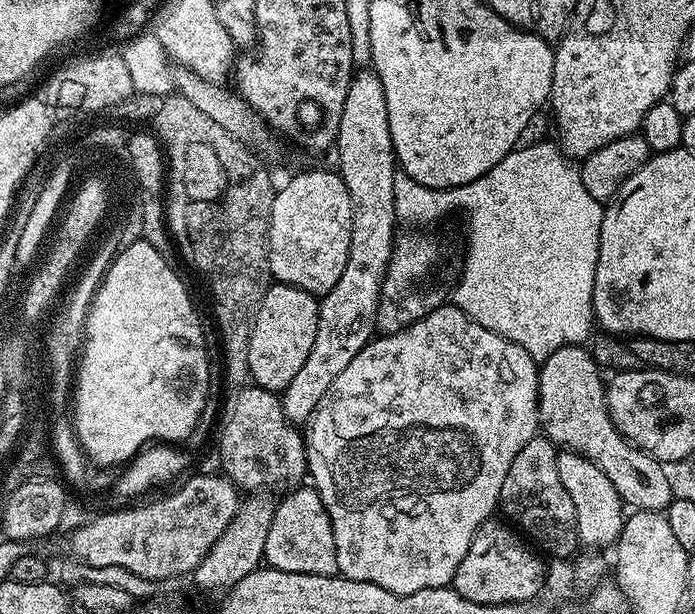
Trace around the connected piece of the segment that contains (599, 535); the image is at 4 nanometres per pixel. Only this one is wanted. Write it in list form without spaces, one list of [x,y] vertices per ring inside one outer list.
[[[561,451],[556,457],[558,462],[558,478],[562,478],[562,486],[566,486],[566,494],[574,502],[574,514],[578,518],[578,538],[588,550],[608,550],[619,540],[626,519],[626,505],[620,499],[618,490],[614,490],[614,482],[606,478],[604,471],[585,456],[576,452]]]

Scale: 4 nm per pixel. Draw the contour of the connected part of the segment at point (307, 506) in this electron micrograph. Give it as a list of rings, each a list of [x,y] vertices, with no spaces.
[[[304,487],[291,489],[285,495],[288,497],[277,503],[274,522],[270,522],[270,530],[266,534],[264,560],[267,567],[290,570],[294,574],[337,575],[338,562],[330,514],[326,514],[326,506],[315,487]]]

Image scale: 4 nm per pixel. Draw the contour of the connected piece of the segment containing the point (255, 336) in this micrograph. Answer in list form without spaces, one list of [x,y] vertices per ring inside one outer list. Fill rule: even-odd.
[[[273,283],[266,290],[262,302],[256,308],[252,320],[252,332],[248,336],[246,351],[248,351],[248,372],[252,375],[251,383],[257,388],[264,388],[267,392],[277,394],[283,392],[294,374],[306,363],[310,349],[314,347],[314,334],[318,334],[318,314],[320,313],[320,300],[311,292],[295,288],[289,284]]]

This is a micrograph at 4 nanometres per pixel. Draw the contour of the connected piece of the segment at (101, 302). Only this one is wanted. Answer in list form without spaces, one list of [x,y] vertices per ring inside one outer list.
[[[148,243],[133,244],[128,249],[122,250],[113,258],[112,264],[100,281],[96,295],[92,303],[96,308],[91,308],[90,318],[88,320],[88,349],[82,354],[82,374],[80,375],[80,405],[76,408],[76,425],[80,428],[80,437],[82,443],[88,444],[88,453],[90,458],[99,460],[102,466],[109,464],[123,465],[132,460],[134,456],[149,442],[180,442],[187,441],[188,435],[198,422],[208,400],[208,385],[210,379],[208,376],[208,356],[207,346],[204,341],[205,325],[200,325],[200,316],[196,313],[196,308],[192,305],[192,300],[188,297],[188,288],[180,281],[178,273],[172,269],[173,265],[162,258]]]

